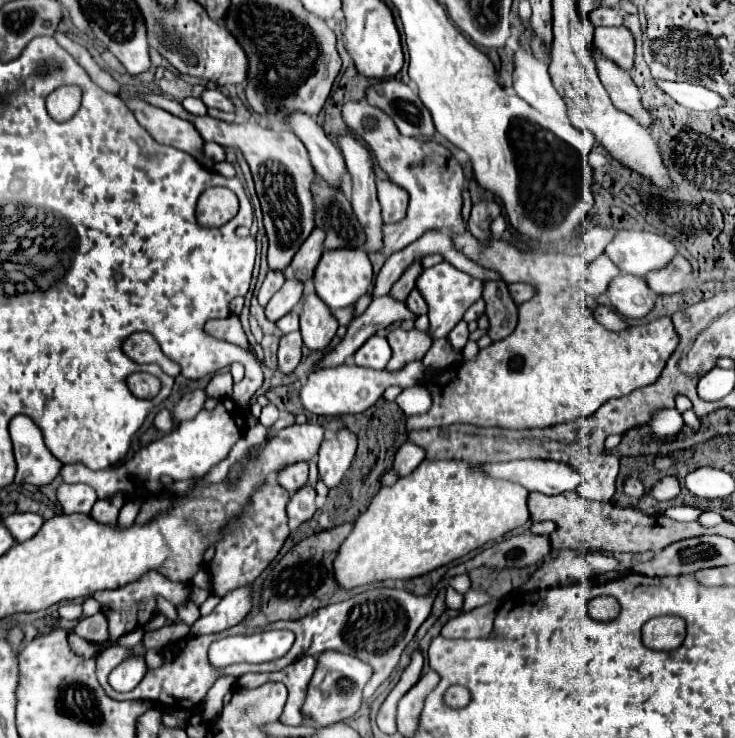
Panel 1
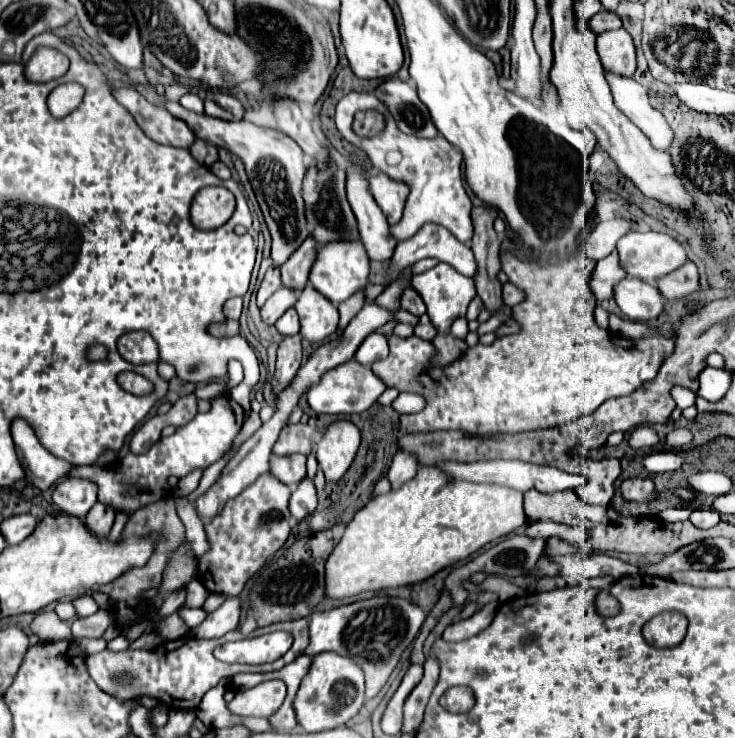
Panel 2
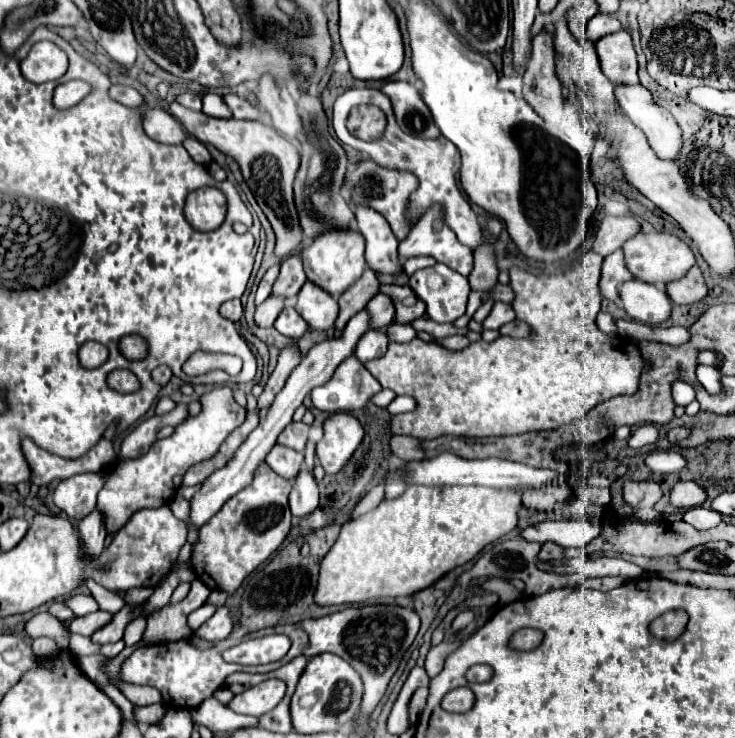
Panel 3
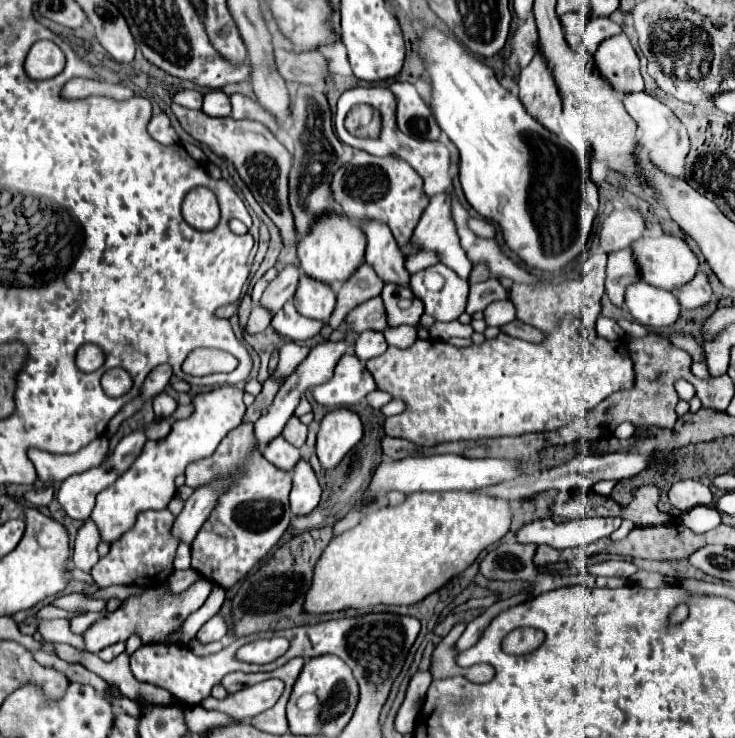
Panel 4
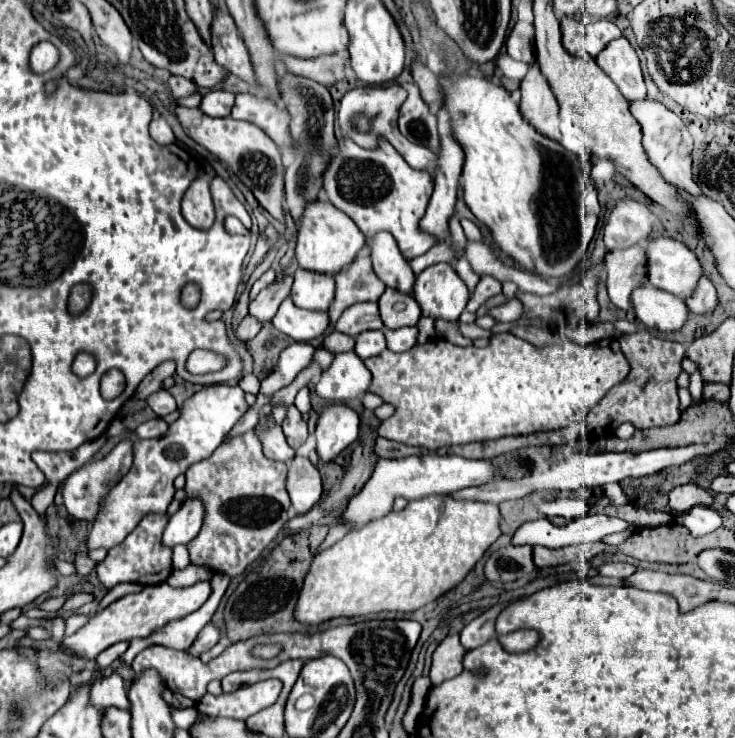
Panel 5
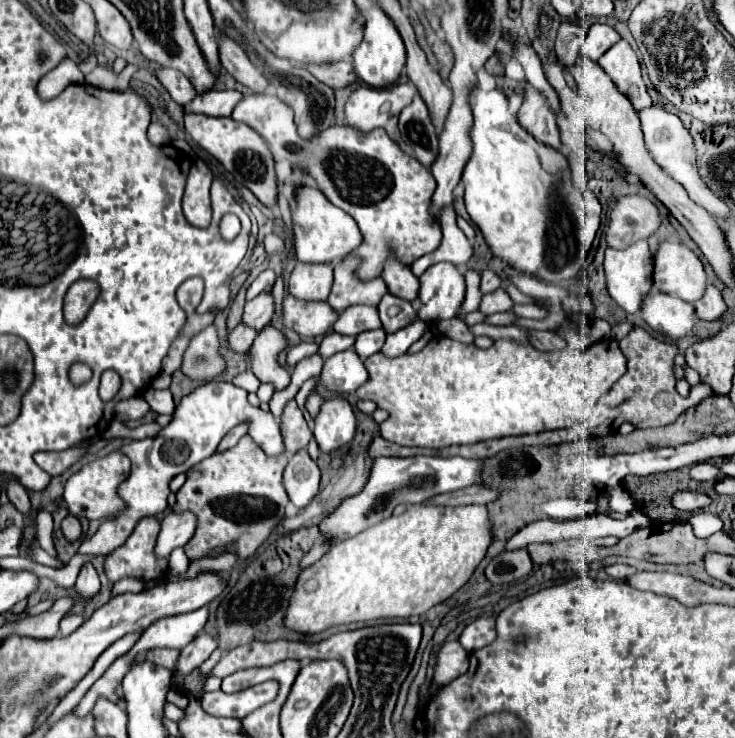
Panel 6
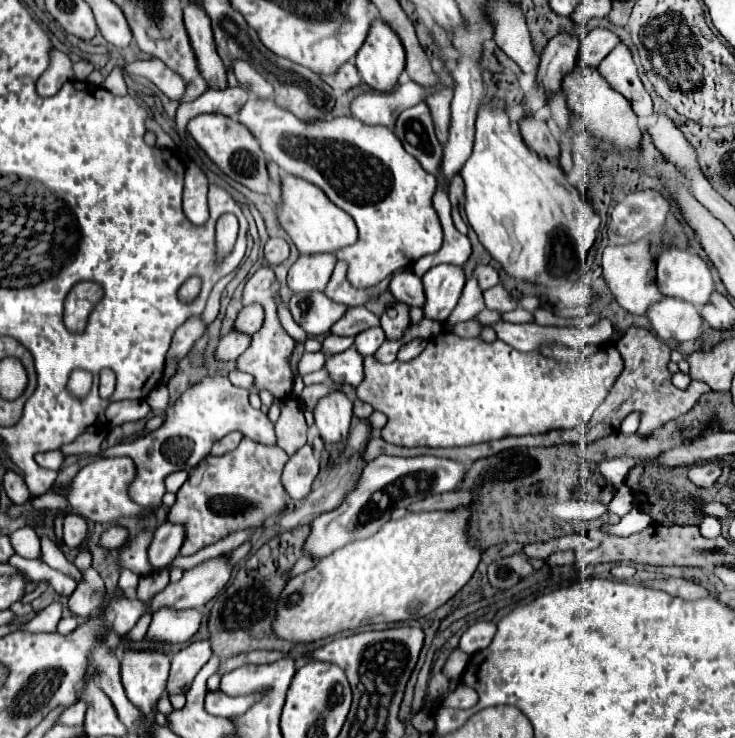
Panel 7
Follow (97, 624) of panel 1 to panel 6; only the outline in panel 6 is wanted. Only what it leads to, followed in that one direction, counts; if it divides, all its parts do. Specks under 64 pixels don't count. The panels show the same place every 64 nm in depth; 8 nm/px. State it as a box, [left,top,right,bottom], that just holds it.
[60,614,84,636]

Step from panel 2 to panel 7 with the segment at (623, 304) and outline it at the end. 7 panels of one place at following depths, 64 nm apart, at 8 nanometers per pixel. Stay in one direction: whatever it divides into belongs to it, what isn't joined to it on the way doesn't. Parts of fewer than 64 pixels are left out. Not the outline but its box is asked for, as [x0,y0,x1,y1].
[646,296,702,342]

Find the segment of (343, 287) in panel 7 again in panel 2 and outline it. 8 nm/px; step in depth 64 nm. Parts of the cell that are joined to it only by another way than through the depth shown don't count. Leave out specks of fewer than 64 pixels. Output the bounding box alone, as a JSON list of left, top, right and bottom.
[338,292,364,328]

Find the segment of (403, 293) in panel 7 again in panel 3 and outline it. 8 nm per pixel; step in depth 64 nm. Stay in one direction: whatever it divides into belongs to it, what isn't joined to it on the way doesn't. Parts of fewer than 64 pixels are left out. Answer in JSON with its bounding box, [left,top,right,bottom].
[352,204,402,274]

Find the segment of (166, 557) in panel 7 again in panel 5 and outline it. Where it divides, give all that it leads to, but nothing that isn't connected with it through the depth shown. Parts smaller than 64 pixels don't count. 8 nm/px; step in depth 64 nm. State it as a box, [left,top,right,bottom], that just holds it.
[162,498,204,546]

